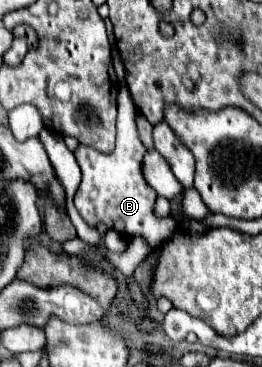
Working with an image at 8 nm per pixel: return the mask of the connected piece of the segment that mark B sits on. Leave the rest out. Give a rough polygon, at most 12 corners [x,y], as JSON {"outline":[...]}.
{"outline":[[117,97],[117,147],[75,149],[83,221],[151,249],[179,223],[157,217],[141,173],[137,107]]}

